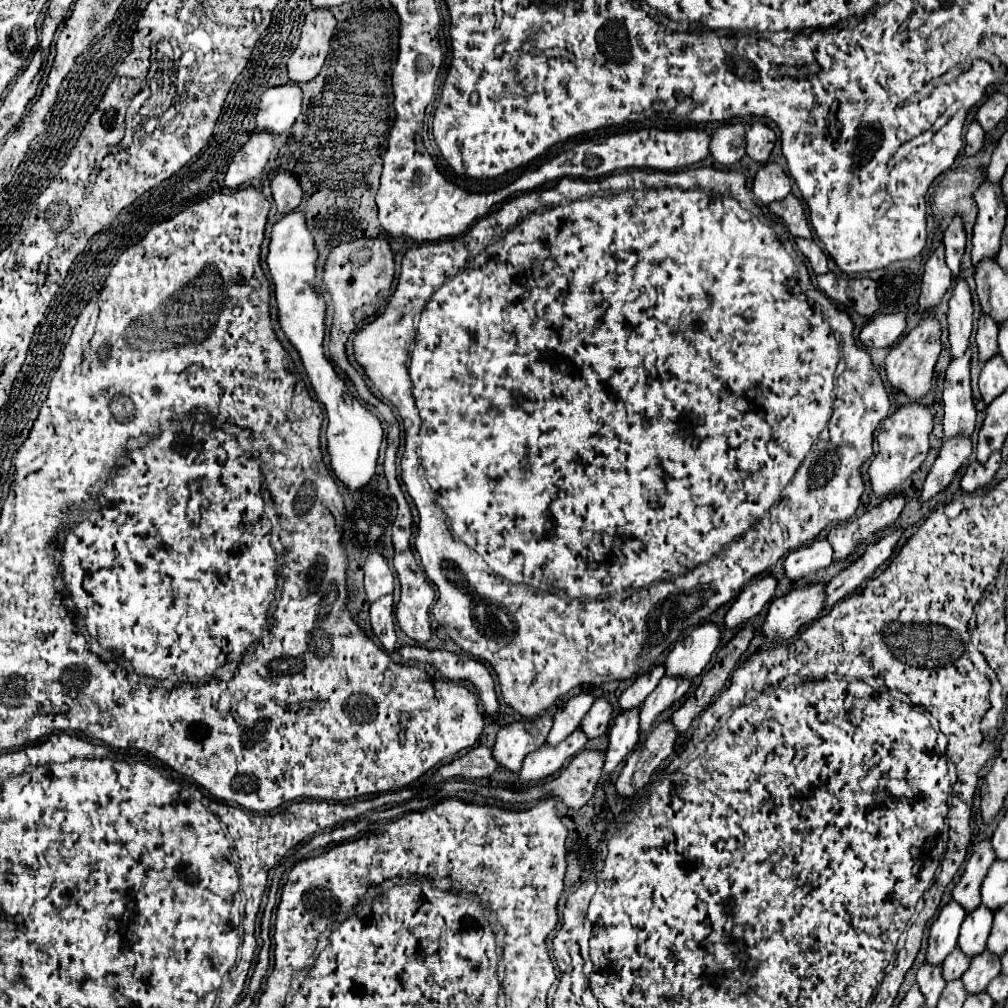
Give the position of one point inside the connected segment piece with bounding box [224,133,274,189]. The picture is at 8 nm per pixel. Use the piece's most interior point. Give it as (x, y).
(248, 163)

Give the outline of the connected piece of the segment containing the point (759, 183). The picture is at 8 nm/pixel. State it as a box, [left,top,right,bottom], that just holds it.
[752,163,792,205]

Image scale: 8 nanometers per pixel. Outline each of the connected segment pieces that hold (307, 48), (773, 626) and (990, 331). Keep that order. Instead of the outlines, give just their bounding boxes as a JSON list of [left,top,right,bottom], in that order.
[[288,9,336,83],[760,585,824,641],[976,315,998,363]]

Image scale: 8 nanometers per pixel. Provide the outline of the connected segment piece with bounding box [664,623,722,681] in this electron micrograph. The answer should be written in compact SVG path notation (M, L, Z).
M706 623L692 629L690 635L680 639L670 651L664 663L666 675L694 681L708 665L710 655L718 647L720 639L722 639L722 633L714 623Z

